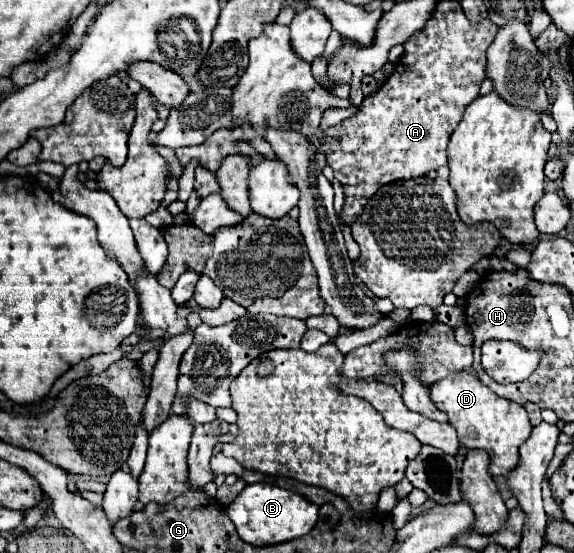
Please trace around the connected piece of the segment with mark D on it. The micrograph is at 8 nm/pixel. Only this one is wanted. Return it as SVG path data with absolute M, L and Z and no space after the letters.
M455 372L447 378L429 386L431 402L447 412L449 424L457 430L459 442L467 448L483 448L489 452L489 474L491 476L507 476L519 462L519 446L531 434L531 422L519 404L499 398L493 390L489 390L475 374Z

